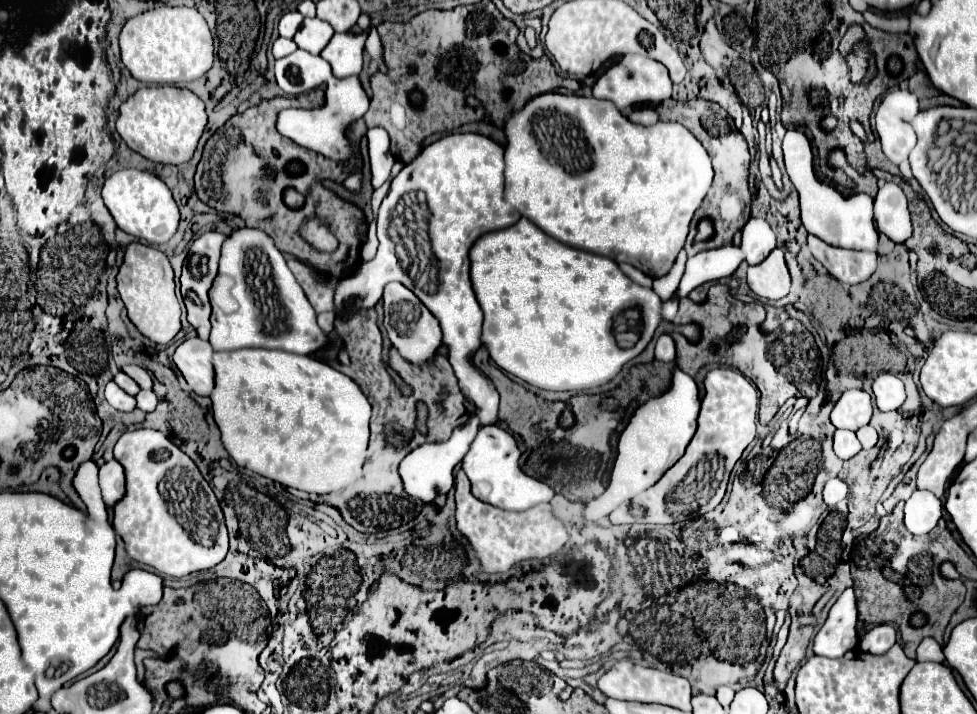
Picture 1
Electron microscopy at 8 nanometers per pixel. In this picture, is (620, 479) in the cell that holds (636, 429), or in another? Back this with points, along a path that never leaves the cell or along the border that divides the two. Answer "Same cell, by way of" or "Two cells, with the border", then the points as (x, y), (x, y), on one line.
Same cell, by way of (631, 454)

